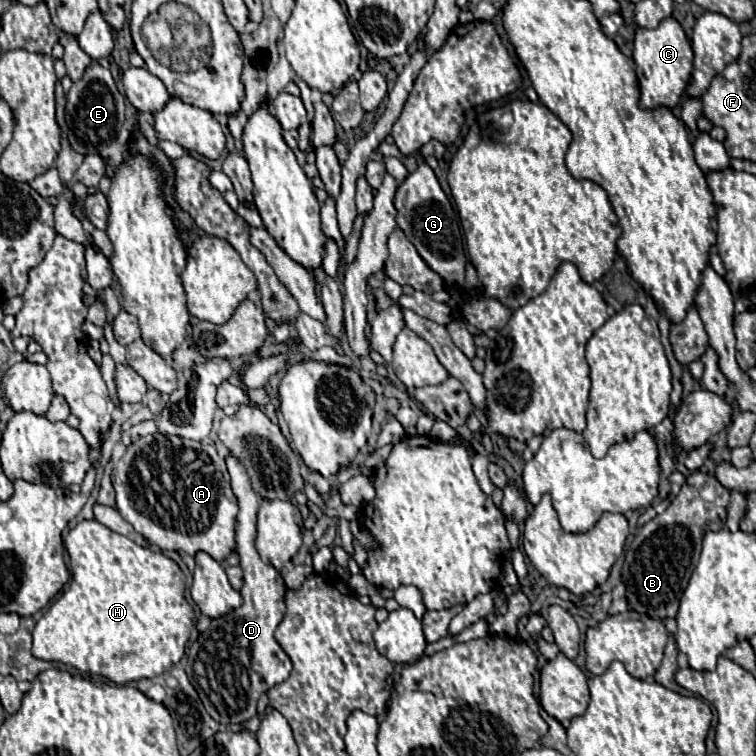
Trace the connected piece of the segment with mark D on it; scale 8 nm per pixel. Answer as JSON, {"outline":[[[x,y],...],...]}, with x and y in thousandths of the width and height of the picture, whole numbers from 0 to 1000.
{"outline":[[[302,602],[299,612],[307,634],[307,647],[317,668],[312,697],[312,729],[317,734],[317,750],[323,755],[323,774],[317,779],[323,798],[320,803],[304,808],[294,819],[283,819],[275,835],[265,837],[265,861],[259,864],[259,872],[249,872],[246,890],[254,909],[262,914],[275,946],[286,956],[307,959],[339,948],[344,919],[354,917],[360,906],[370,906],[370,901],[381,898],[386,888],[386,874],[381,874],[381,866],[362,845],[362,835],[378,811],[378,774],[373,769],[373,761],[368,761],[368,755],[360,747],[352,747],[336,724],[339,676],[344,668],[344,657],[333,649],[331,634],[317,610]]]}

